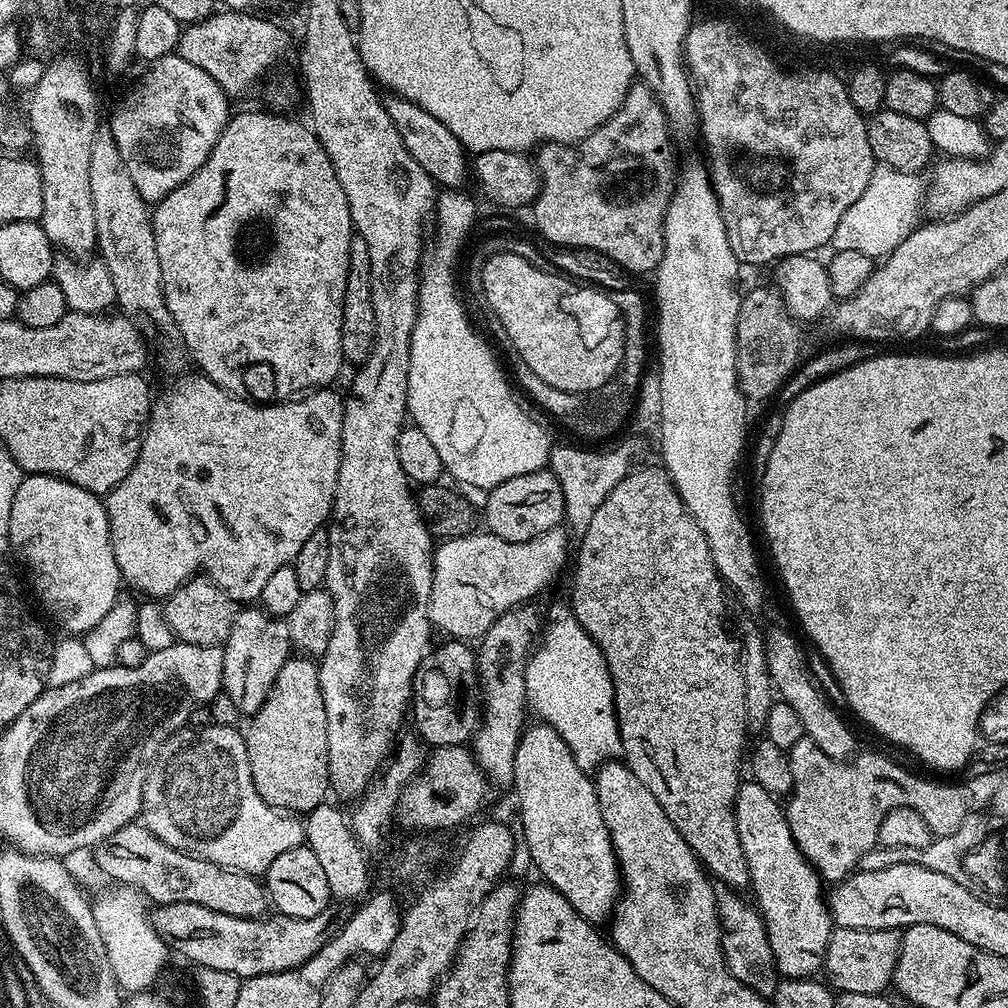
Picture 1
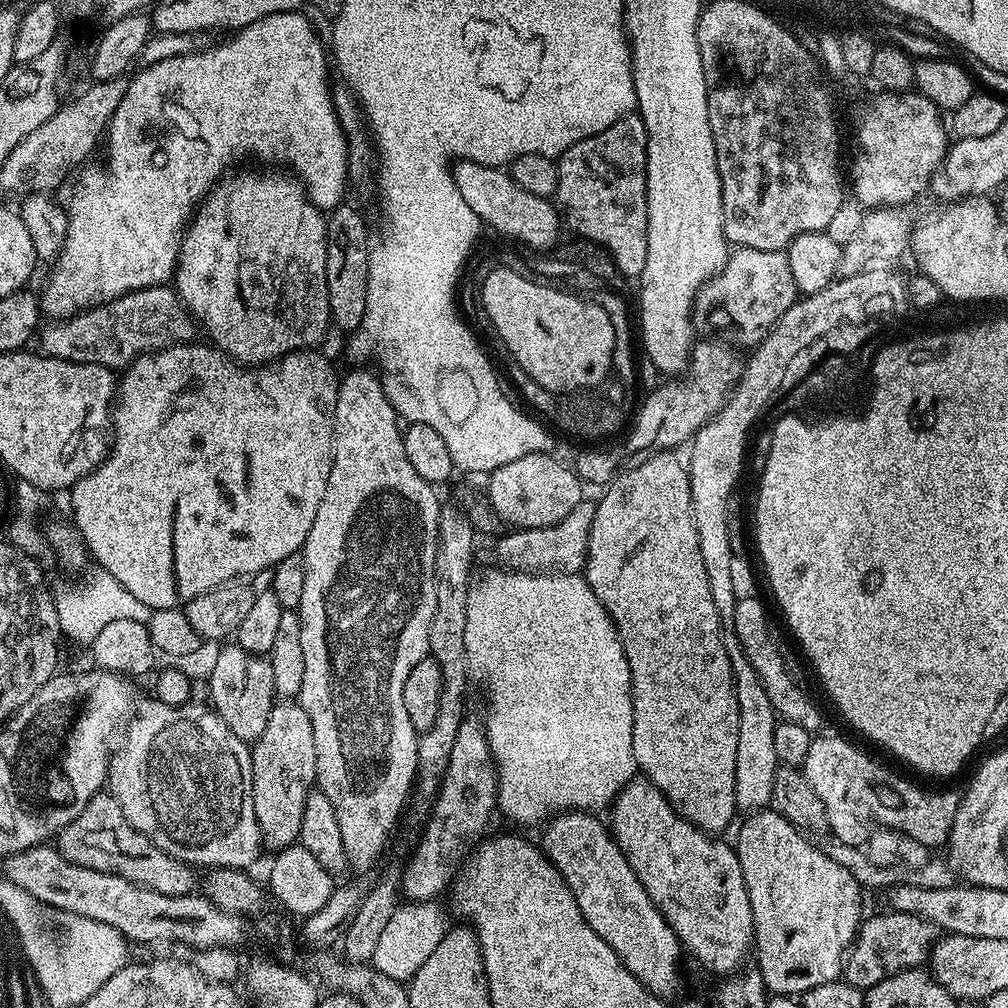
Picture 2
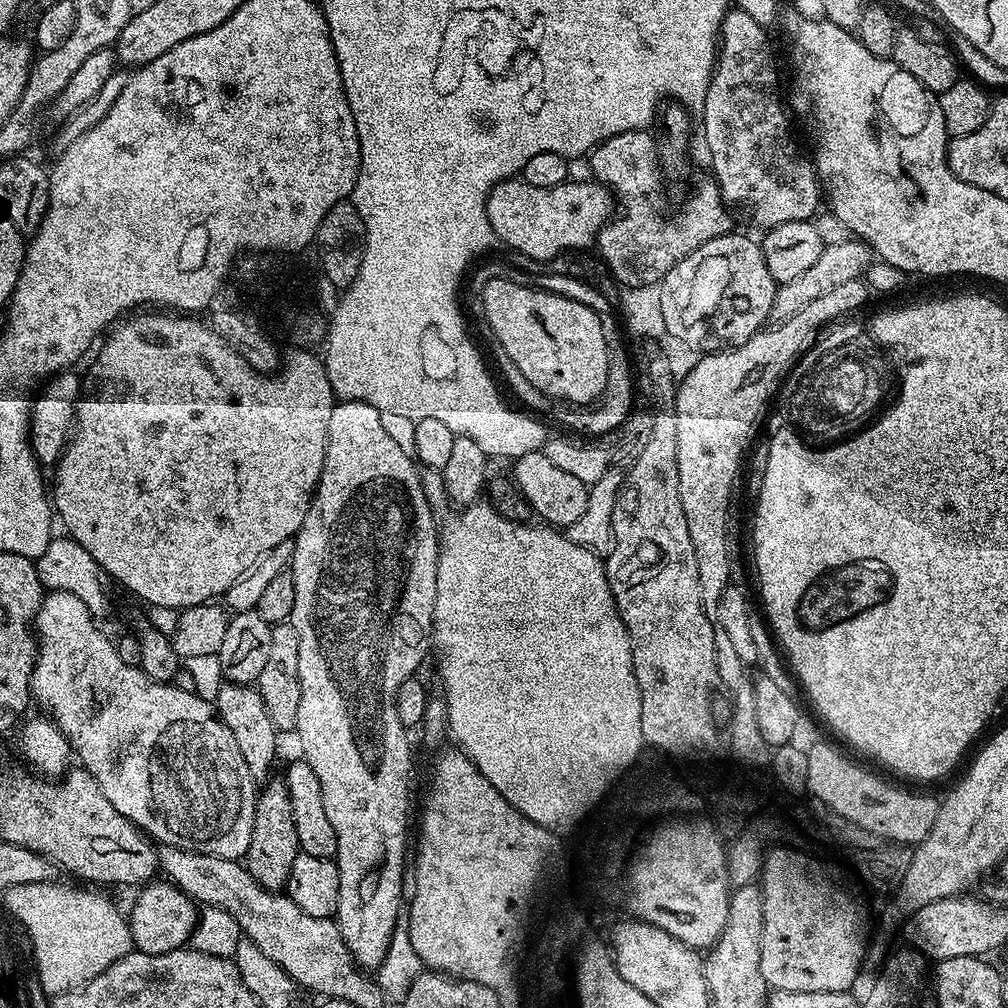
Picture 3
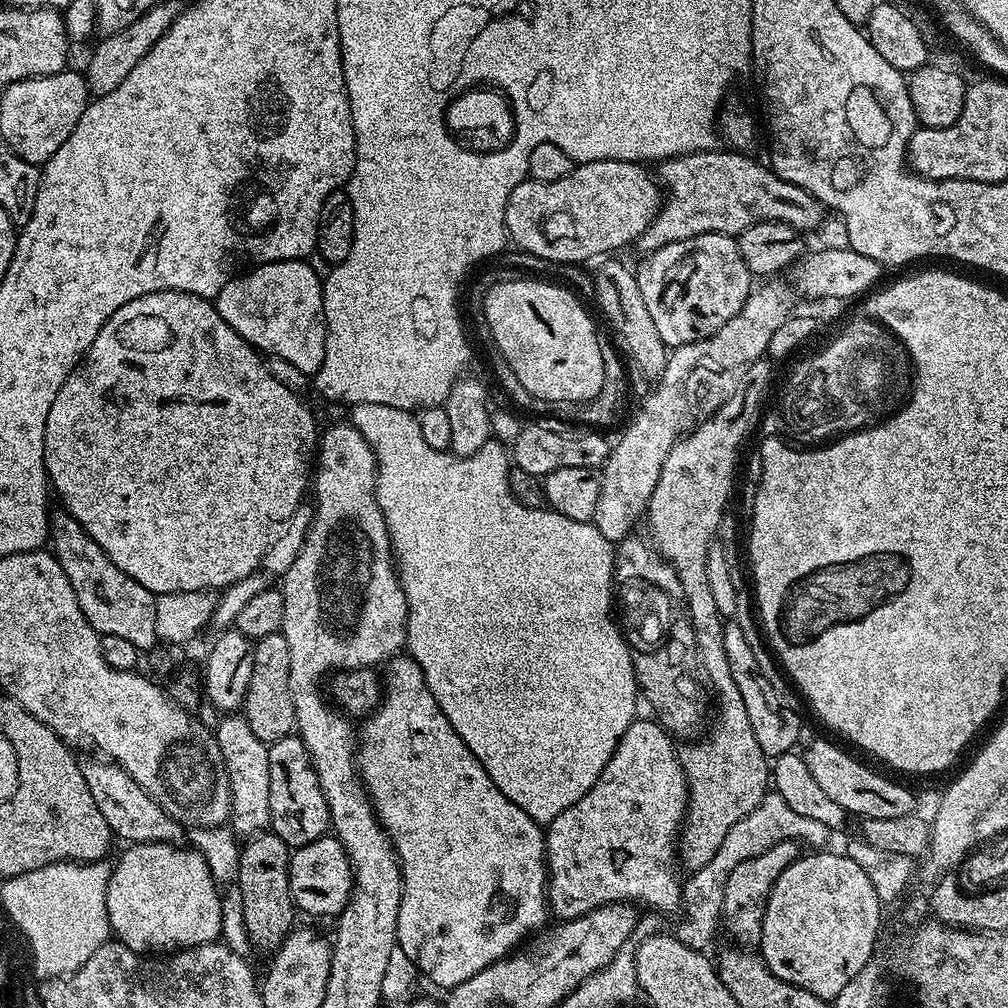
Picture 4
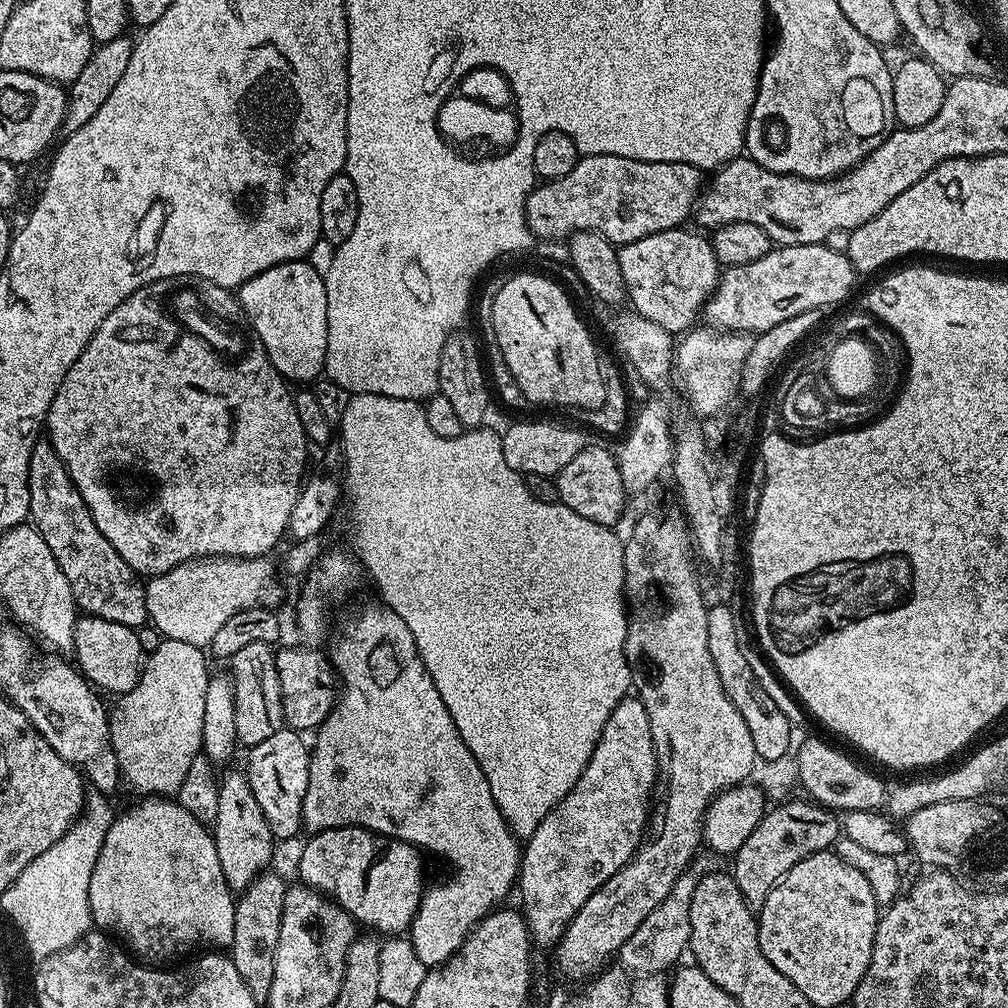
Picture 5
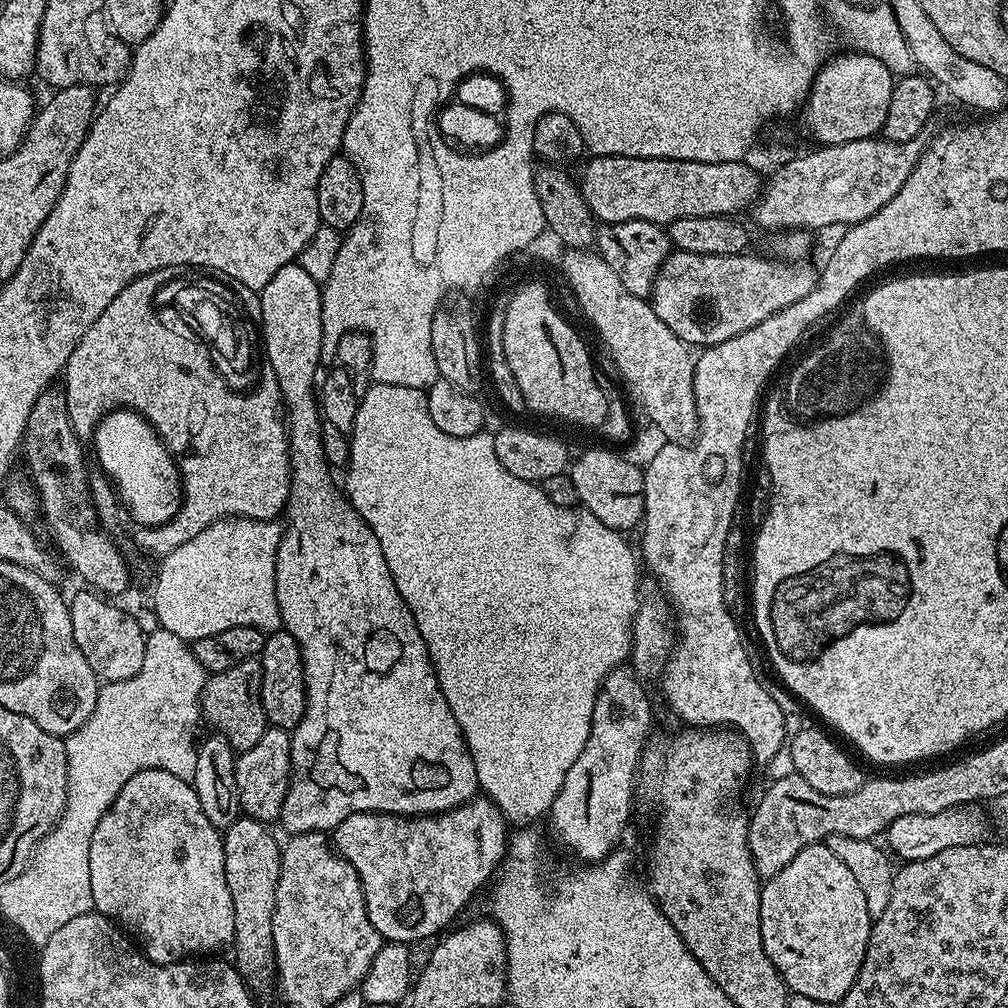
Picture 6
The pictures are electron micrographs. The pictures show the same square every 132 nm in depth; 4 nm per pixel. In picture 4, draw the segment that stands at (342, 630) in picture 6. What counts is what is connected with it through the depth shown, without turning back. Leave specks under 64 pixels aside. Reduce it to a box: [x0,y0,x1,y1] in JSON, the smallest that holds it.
[214,259,550,990]

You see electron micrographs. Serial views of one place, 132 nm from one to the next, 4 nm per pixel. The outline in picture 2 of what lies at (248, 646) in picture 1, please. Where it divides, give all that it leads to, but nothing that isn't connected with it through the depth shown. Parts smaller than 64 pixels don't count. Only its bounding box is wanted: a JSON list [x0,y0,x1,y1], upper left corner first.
[207,646,277,742]

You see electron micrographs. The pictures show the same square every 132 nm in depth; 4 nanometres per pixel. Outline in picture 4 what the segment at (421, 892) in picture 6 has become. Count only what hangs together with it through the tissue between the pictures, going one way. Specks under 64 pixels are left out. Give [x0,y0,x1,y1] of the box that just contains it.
[288,834,353,917]

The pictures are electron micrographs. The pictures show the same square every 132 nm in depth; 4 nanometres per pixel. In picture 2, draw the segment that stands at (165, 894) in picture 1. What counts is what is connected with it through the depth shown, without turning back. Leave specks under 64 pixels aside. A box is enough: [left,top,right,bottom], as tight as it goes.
[58,790,198,896]

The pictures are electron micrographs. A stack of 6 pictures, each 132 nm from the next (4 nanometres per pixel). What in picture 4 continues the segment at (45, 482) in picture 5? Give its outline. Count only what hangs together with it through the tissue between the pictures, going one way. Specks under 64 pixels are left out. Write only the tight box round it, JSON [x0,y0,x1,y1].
[50,510,156,652]

